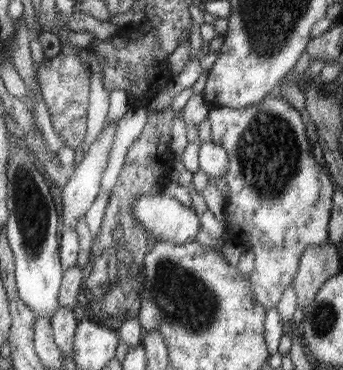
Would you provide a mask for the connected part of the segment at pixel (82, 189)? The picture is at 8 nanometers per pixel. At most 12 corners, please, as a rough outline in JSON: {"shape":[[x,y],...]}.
{"shape":[[117,122],[103,130],[62,189],[63,226],[97,199]]}

